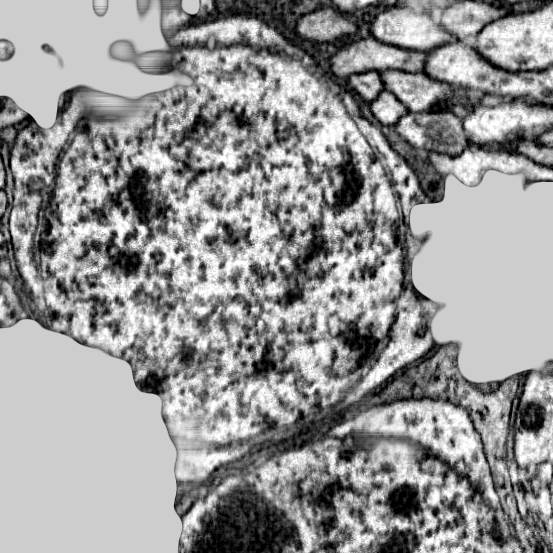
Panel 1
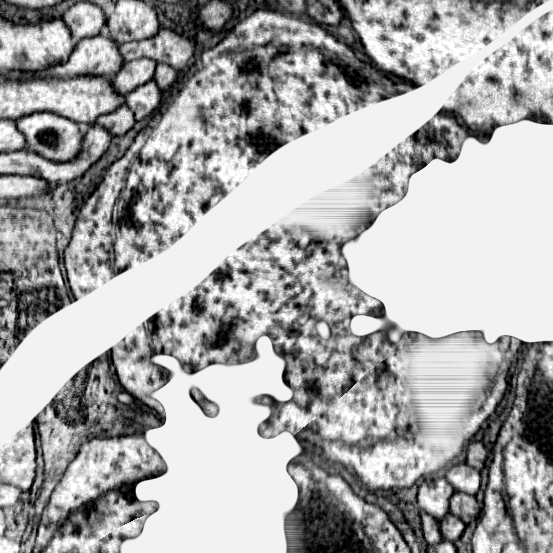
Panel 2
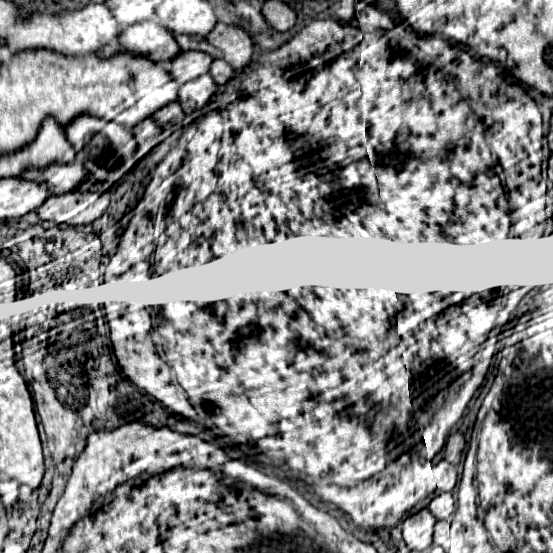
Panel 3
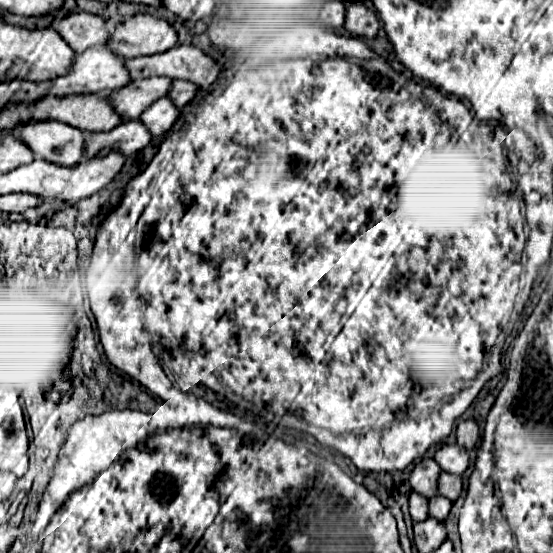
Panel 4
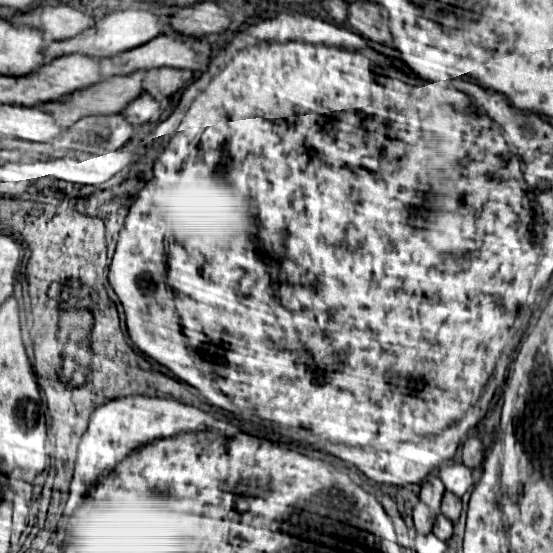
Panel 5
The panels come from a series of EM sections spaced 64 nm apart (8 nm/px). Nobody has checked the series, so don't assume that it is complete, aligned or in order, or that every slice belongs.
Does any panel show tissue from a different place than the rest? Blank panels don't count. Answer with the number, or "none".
none

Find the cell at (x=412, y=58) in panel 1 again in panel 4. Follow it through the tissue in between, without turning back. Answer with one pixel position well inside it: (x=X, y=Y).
(x=186, y=63)

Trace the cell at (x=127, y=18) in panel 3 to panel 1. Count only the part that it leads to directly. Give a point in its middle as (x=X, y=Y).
(x=463, y=21)

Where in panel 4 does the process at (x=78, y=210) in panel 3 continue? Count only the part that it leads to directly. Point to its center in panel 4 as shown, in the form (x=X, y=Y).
(x=18, y=203)

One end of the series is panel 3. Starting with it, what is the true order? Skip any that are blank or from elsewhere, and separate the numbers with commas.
3, 2, 4, 1, 5

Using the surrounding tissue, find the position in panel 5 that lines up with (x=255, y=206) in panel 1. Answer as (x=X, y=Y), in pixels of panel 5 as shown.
(x=314, y=204)

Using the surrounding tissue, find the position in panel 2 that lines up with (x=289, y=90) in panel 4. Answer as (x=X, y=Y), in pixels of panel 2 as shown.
(x=253, y=75)

